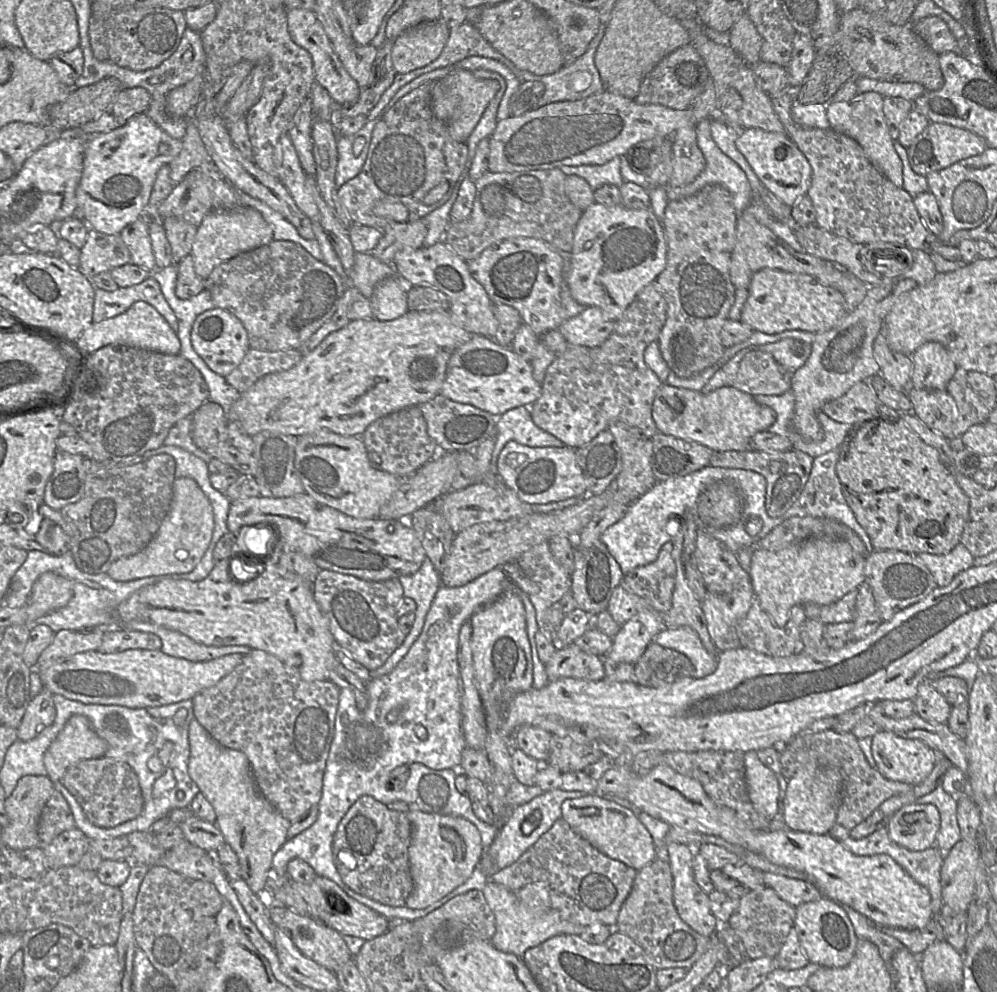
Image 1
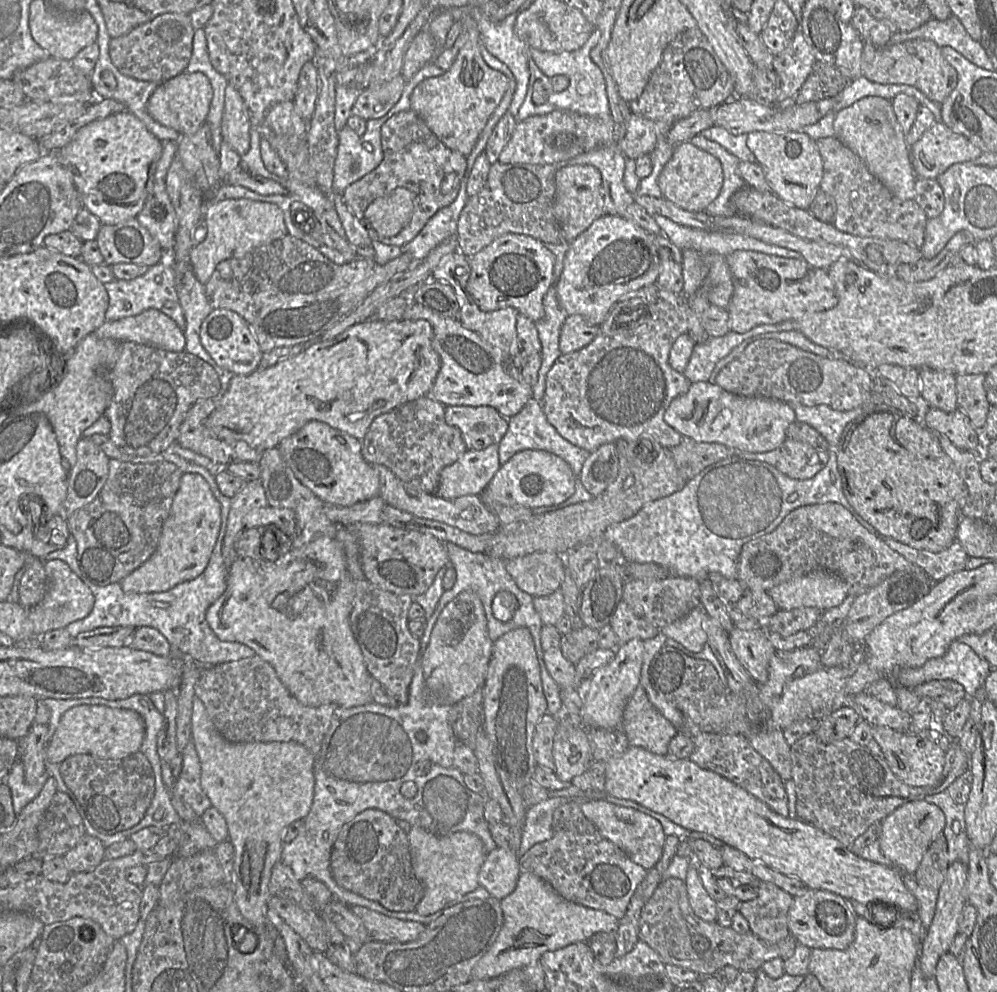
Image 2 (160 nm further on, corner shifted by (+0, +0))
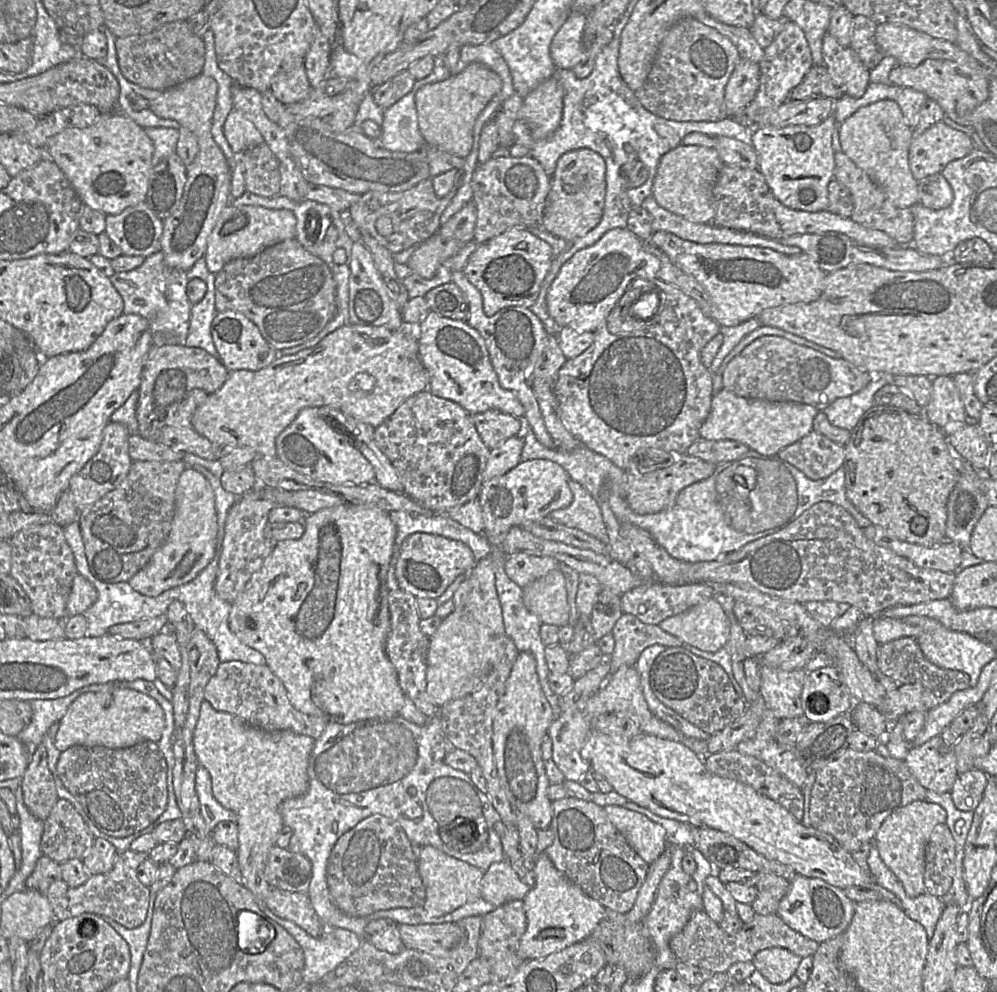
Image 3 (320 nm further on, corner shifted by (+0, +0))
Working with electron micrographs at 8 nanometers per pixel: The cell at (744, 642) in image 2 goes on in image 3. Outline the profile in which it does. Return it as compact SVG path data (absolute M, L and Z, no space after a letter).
M761 665L760 694L778 719L803 718L801 693L806 672L804 669L784 671Z

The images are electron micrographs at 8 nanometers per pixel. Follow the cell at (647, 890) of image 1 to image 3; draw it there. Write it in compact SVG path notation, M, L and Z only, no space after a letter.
M705 911L695 912L682 931L674 935L669 946L678 962L704 968L713 973L727 972L737 962L750 962L762 950L785 948L804 958L813 957L819 943L791 929L777 914L758 915L733 935L726 933Z

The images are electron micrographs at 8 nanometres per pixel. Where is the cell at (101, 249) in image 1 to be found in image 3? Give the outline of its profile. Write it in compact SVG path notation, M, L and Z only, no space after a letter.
M146 202L127 207L120 214L106 216L105 233L119 247L122 255L148 257L161 251L163 223Z

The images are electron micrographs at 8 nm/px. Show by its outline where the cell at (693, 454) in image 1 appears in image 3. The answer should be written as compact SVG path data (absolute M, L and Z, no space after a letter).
M699 438L689 446L686 454L718 465L735 460L749 450L745 444L735 440L707 440Z

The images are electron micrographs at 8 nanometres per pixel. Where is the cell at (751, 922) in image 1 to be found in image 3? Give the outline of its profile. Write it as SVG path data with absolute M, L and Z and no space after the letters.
M760 872L755 885L758 896L751 907L758 915L777 914L780 900L789 889L789 882L775 874Z

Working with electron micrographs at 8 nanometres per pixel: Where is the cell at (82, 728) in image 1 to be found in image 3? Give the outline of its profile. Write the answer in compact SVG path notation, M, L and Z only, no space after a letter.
M129 688L81 694L60 720L53 743L63 752L75 745L122 749L143 741L158 743L165 728L161 706L150 696Z

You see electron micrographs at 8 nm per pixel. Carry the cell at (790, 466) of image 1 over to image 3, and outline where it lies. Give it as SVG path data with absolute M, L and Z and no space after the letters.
M815 431L781 449L777 456L812 480L830 476L842 467L844 446Z

